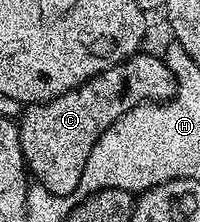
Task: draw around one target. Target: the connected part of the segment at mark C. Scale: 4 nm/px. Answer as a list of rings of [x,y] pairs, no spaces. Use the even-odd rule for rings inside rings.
[[[140,51],[136,56],[130,56],[128,60],[124,60],[122,64],[111,66],[107,70],[100,72],[98,76],[93,76],[86,84],[81,84],[78,88],[72,88],[67,94],[63,94],[54,100],[48,100],[42,104],[28,105],[22,111],[19,117],[17,129],[19,130],[19,142],[21,143],[21,153],[25,159],[26,169],[31,173],[32,179],[36,183],[41,184],[50,196],[72,196],[76,193],[79,186],[79,178],[85,176],[85,167],[87,166],[87,157],[91,155],[91,146],[95,146],[95,142],[99,142],[99,138],[103,134],[103,130],[110,128],[115,122],[119,122],[119,118],[123,118],[123,114],[127,114],[133,108],[137,108],[140,104],[146,102],[164,102],[172,98],[173,93],[177,91],[177,79],[171,74],[171,70],[167,70],[164,59],[160,56],[149,56],[147,53]]]

